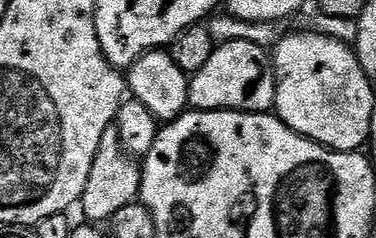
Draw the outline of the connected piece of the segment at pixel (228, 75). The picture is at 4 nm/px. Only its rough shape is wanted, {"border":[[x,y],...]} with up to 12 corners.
{"border":[[219,43],[190,77],[189,107],[269,113],[277,85],[265,47]]}

